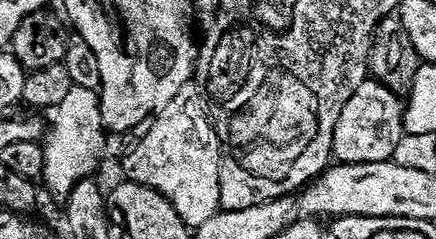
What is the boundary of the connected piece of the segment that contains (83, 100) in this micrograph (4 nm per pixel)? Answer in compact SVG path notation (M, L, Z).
M73 85L70 95L62 99L62 103L56 106L51 117L56 130L53 133L51 130L44 145L46 167L42 181L43 184L48 184L48 189L54 196L68 199L81 181L97 176L96 168L104 157L106 133L100 110L100 94L95 89Z

